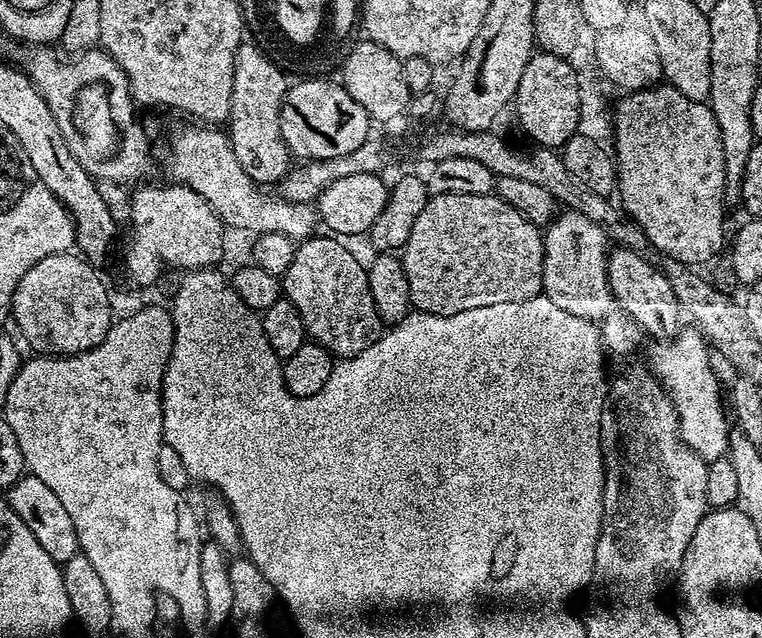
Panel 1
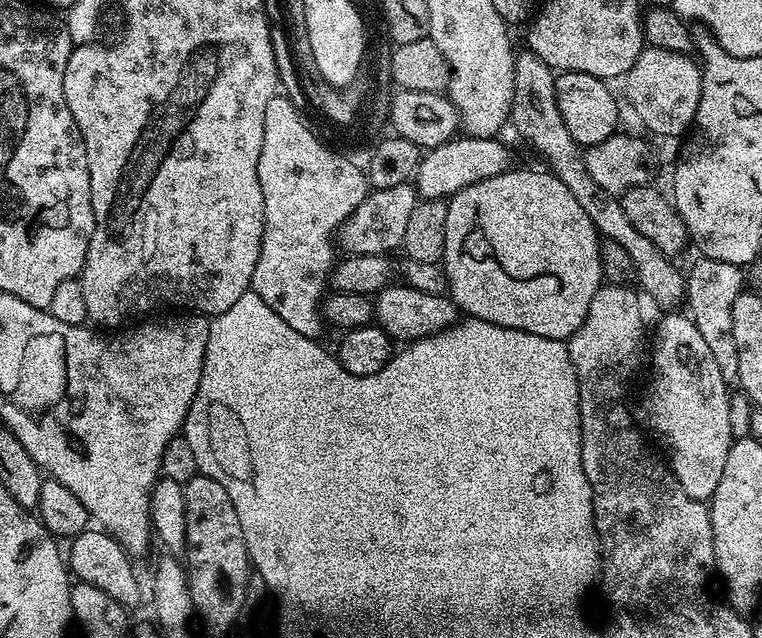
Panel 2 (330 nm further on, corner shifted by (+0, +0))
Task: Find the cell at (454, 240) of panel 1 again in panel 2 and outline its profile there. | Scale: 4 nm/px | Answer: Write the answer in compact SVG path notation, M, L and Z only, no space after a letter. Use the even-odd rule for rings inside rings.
M518 168L498 174L494 178L486 178L482 182L474 182L470 186L458 190L458 194L448 197L446 201L448 206L446 210L446 242L444 243L444 259L442 261L442 267L448 279L448 295L452 297L457 309L465 317L506 326L514 330L522 330L530 334L538 334L542 338L554 338L566 342L580 329L582 322L586 322L590 302L594 302L594 294L598 294L598 290L605 283L602 258L600 257L602 237L597 232L594 222L590 222L586 210L582 210L582 206L578 206L574 194L570 194L570 190L566 190L566 185L553 172L547 170L535 172L532 168Z

